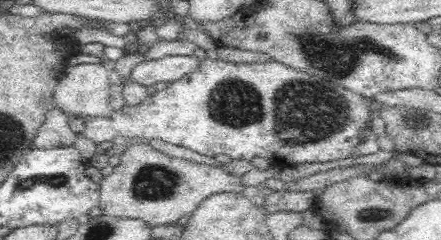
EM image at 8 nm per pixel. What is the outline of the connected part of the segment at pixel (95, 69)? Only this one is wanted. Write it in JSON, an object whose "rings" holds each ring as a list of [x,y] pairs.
{"rings":[[[82,63],[67,66],[64,75],[53,89],[51,102],[69,119],[73,117],[109,117],[114,110],[109,106],[109,70],[102,63]]]}

